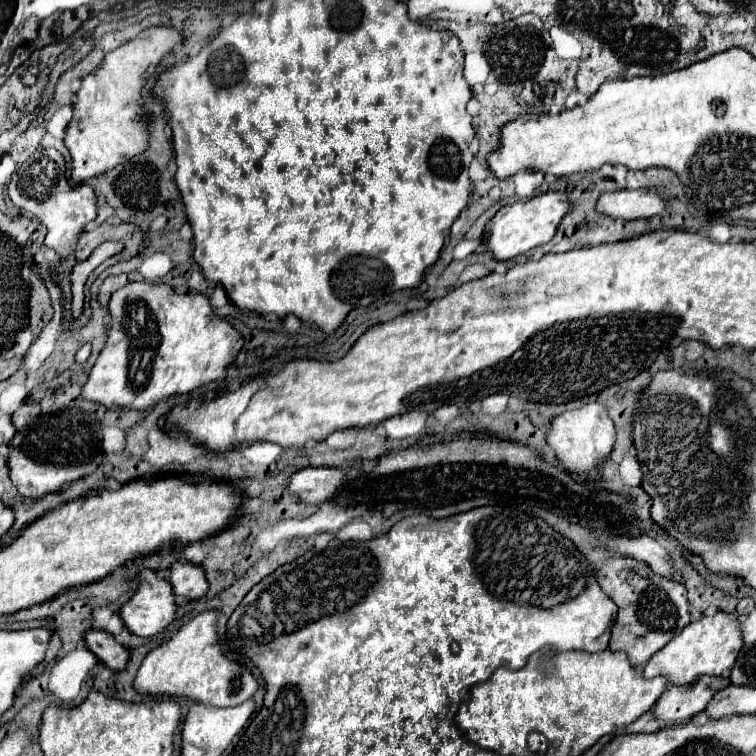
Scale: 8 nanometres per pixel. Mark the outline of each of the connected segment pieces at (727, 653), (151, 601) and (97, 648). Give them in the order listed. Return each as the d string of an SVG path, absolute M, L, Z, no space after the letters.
M718 611L712 617L702 617L700 621L690 623L680 635L676 635L666 647L662 647L642 669L642 675L666 677L672 685L690 685L700 675L720 677L726 669L732 669L738 653L742 649L742 637L738 619L732 613Z
M142 571L138 589L120 609L124 625L140 637L154 637L162 633L176 619L176 601L172 585L156 575L156 571Z
M90 629L86 633L86 645L112 671L122 671L130 659L130 649L120 645L112 633L100 629Z

